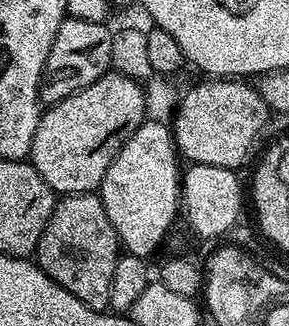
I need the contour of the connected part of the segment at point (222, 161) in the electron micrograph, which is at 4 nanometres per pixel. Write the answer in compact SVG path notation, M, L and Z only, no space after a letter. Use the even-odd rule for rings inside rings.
M205 78L202 84L197 84L189 93L182 95L176 107L175 118L171 131L182 157L186 156L189 164L206 164L207 166L223 166L234 170L240 169L240 164L249 156L257 135L265 128L265 123L271 119L269 107L263 102L256 87L241 78Z

